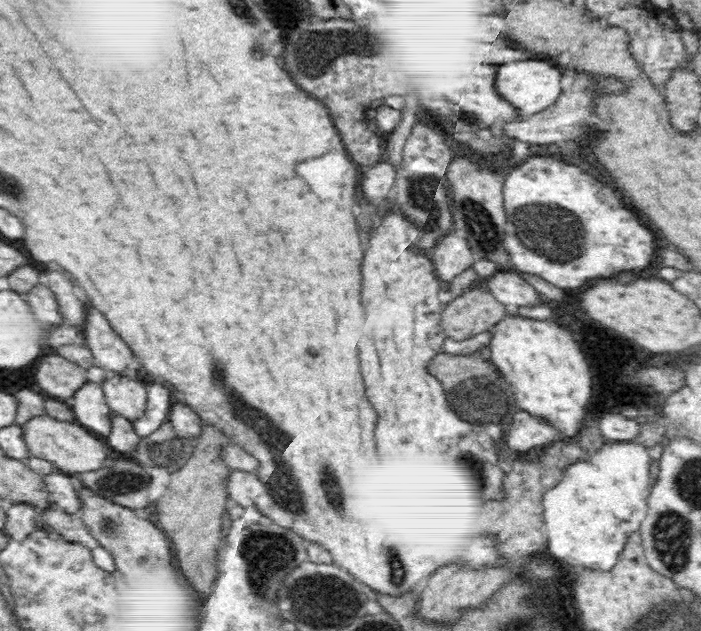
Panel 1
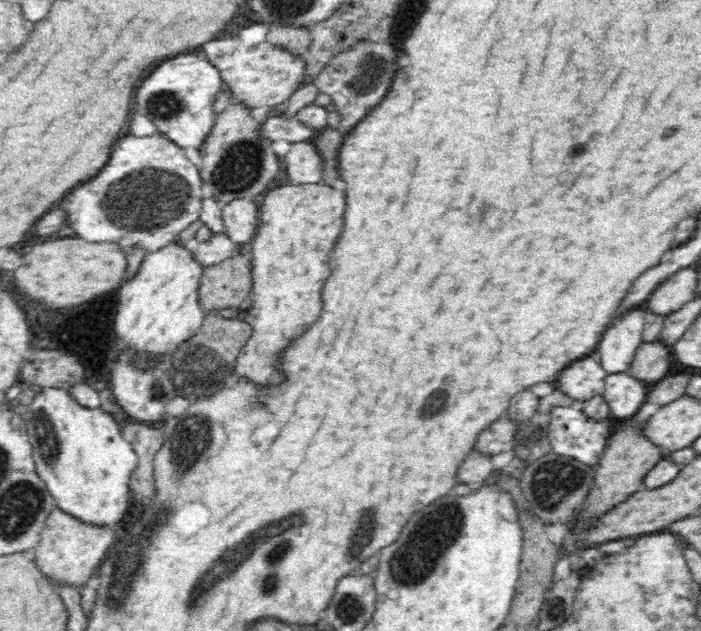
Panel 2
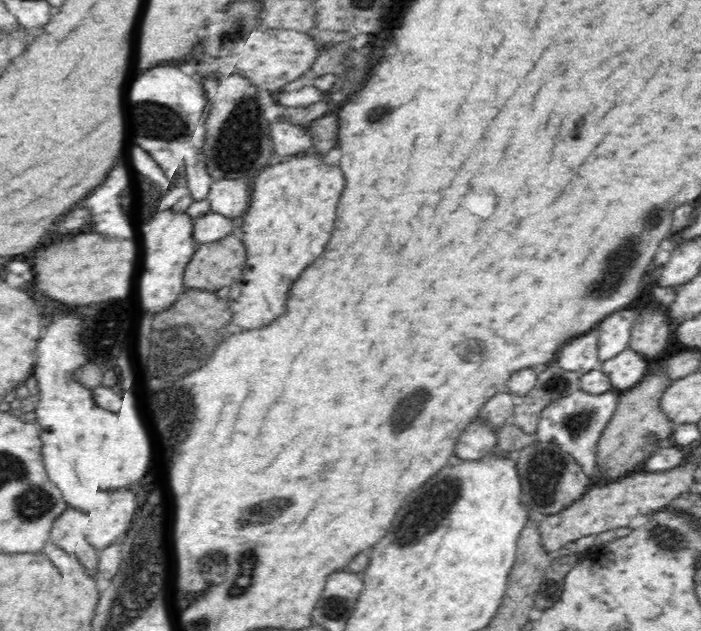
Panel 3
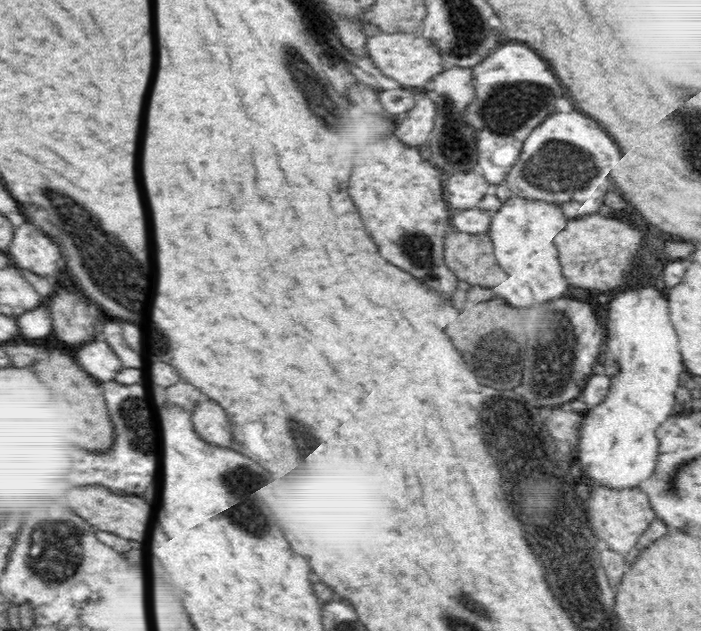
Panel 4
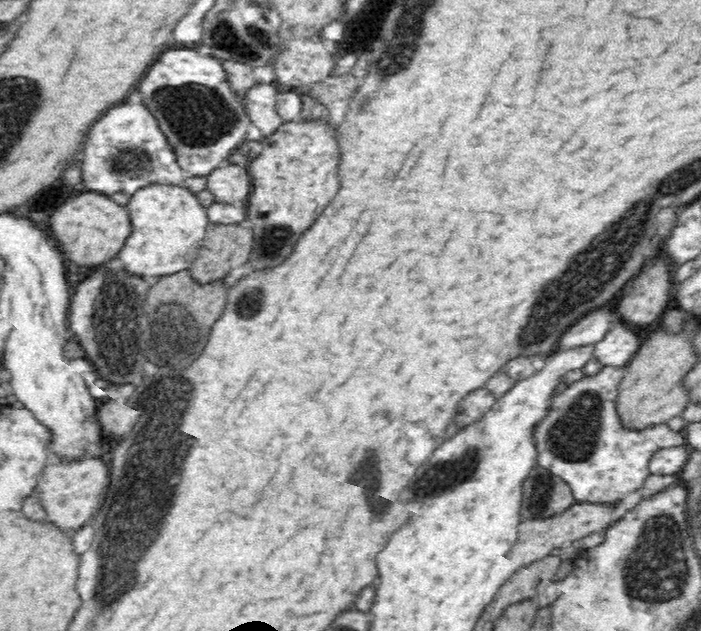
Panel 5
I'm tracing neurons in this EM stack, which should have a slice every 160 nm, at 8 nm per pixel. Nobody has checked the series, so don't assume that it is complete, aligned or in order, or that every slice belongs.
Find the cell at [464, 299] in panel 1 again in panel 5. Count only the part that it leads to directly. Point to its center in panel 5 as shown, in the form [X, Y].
[226, 247]

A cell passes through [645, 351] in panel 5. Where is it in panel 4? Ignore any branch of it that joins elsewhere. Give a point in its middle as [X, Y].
[76, 412]

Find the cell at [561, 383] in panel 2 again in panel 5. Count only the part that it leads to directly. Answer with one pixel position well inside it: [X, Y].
[593, 328]

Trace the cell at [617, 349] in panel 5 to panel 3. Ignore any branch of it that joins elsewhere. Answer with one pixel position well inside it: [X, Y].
[628, 367]

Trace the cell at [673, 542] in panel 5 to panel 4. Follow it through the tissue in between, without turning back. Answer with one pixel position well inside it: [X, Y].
[90, 611]

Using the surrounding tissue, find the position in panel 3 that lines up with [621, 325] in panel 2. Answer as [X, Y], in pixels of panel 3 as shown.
[620, 313]

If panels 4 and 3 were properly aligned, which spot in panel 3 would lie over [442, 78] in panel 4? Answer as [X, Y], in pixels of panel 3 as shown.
[253, 75]

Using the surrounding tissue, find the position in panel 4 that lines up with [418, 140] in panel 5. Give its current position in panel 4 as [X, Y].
[271, 136]

